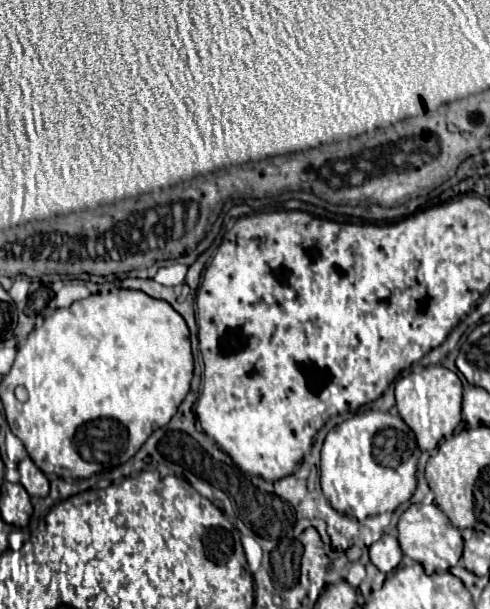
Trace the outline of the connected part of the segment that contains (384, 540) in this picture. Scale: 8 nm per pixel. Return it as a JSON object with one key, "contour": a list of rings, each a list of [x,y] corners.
{"contour":[[[384,534],[380,540],[376,540],[370,546],[370,560],[384,574],[390,574],[392,570],[396,570],[396,566],[400,564],[400,558],[402,558],[402,550],[394,536]]]}

